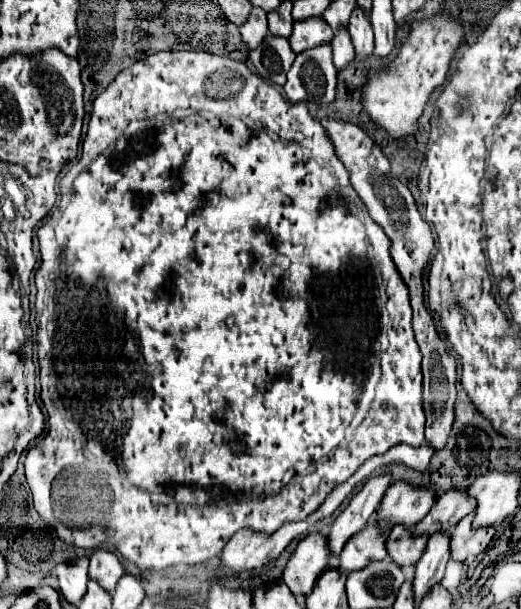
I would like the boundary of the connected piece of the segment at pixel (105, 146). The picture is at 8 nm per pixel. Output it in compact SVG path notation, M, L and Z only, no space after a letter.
M157 52L151 54L131 68L123 70L113 84L101 92L91 110L87 138L83 142L81 160L75 164L61 180L61 204L53 210L51 218L39 228L39 244L41 244L41 268L35 274L37 282L37 298L35 298L35 324L37 324L37 358L39 358L39 378L41 378L41 400L47 410L47 424L49 434L27 452L25 460L25 476L31 488L33 504L39 516L47 522L49 528L57 532L57 538L65 544L73 544L77 548L103 548L103 544L111 550L117 550L125 560L137 564L141 570L165 570L169 566L193 566L203 564L221 554L227 540L241 528L251 528L255 532L273 534L285 522L299 522L313 514L327 494L349 476L353 476L359 466L377 454L385 454L395 444L411 444L421 446L423 428L425 428L425 414L421 410L421 352L413 338L411 330L411 306L409 306L409 290L397 274L389 254L389 238L377 226L357 192L349 182L349 172L345 170L343 162L335 156L333 144L329 142L323 126L309 114L307 106L301 104L287 104L287 100L279 94L277 88L267 84L261 76L253 74L243 62L207 54L207 52Z

